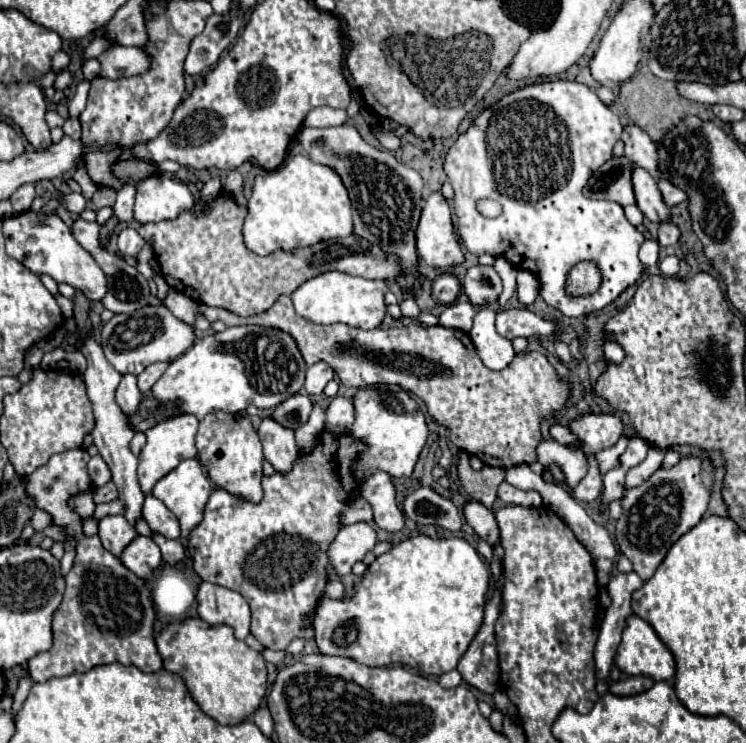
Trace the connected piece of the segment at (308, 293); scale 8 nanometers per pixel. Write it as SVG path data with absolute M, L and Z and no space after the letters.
M324 272L316 278L304 282L298 290L292 292L292 302L296 314L314 322L314 324L348 324L362 330L378 328L386 316L384 294L388 292L388 284L382 280L366 280L358 276L350 276L344 272Z

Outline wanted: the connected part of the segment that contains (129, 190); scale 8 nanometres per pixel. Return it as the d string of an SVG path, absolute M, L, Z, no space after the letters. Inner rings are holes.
M134 184L124 186L122 190L118 190L118 198L116 198L116 204L114 204L114 216L116 216L120 222L130 224L130 222L134 220L134 218L132 218L134 194L136 194L136 186L134 186Z

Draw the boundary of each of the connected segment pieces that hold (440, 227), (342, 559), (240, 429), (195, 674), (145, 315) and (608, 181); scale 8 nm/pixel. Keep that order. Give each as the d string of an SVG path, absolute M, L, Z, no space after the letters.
M440 192L424 202L416 228L418 256L432 268L454 268L464 262L462 248L454 236L452 212Z
M366 522L340 528L328 550L328 562L338 576L350 574L354 562L362 560L376 544L376 532Z
M208 414L198 428L196 434L196 448L198 448L198 460L206 468L208 476L216 484L216 488L224 488L232 496L238 496L246 502L260 502L262 500L262 444L258 440L256 430L252 424L238 414Z
M188 618L180 624L170 624L162 630L162 634L156 638L158 652L162 656L164 668L168 672L174 672L184 678L192 698L200 704L200 708L214 718L218 724L224 726L234 726L244 720L248 720L262 704L268 684L266 684L266 662L264 656L252 648L246 646L246 642L236 640L234 632L230 626L210 626L202 618Z
M144 306L134 314L116 314L102 328L102 348L106 360L120 374L140 374L154 362L172 362L194 342L194 330L172 316L166 306Z
M626 156L610 158L592 174L588 184L584 186L584 196L594 200L612 200L622 206L634 204L636 198L630 184L632 170L634 162Z

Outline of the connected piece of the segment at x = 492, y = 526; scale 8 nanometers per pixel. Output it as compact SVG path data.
M468 500L464 504L464 518L466 522L474 528L474 532L486 540L490 546L496 546L500 542L500 530L498 530L498 522L494 518L494 514L484 508L482 504L474 502L474 500Z

